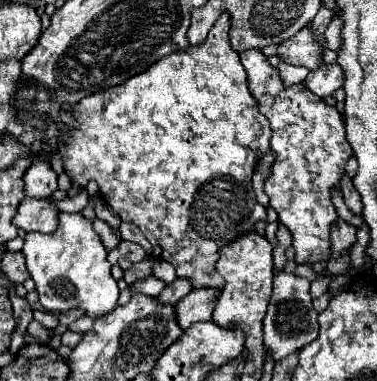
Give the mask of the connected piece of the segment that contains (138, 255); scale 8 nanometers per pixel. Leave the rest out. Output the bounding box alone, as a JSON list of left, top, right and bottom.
[107,240,146,266]

